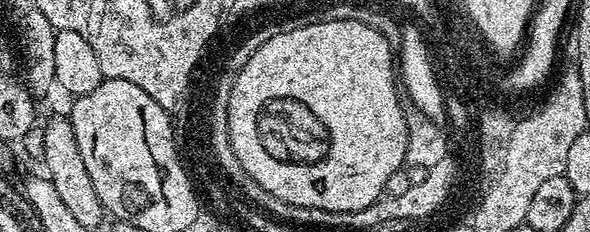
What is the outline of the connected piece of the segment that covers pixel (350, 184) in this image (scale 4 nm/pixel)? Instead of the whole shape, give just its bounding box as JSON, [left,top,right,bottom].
[229,21,407,211]

